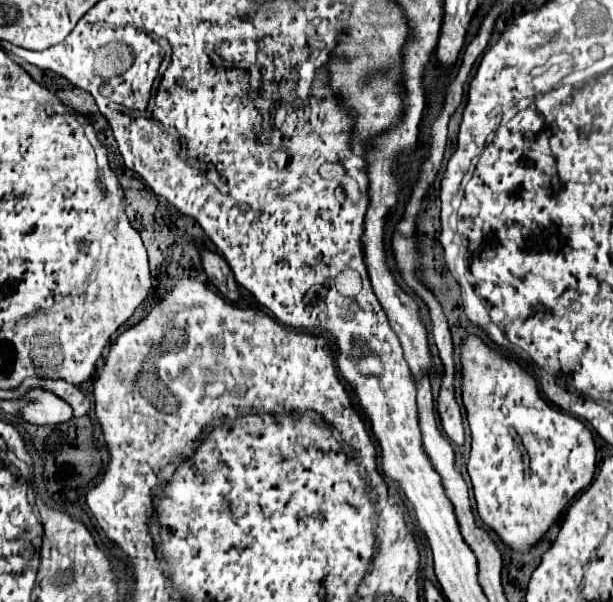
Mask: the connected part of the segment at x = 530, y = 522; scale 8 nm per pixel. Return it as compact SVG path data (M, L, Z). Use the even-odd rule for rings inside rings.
M469 334L461 342L461 400L465 406L473 440L467 470L471 476L479 518L487 528L497 532L497 536L505 546L509 546L513 552L527 554L533 546L541 542L541 538L559 518L565 506L591 484L595 474L595 454L597 454L593 434L579 418L573 418L571 414L549 406L539 394L535 378L527 370L523 370L523 366L517 360L507 358L501 352L489 348L475 334ZM515 414L541 414L541 416L533 418L533 416L515 416ZM529 460L531 460L531 476L529 476Z

